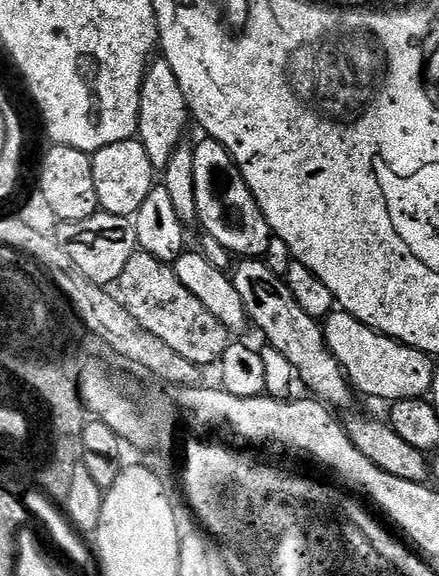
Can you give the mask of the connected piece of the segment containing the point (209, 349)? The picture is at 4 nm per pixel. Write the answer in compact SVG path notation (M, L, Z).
M137 250L126 261L126 269L122 269L114 284L118 298L126 313L146 329L146 333L154 333L158 341L170 345L186 361L195 363L201 369L219 364L222 353L230 342L230 332L210 313L196 297L178 281L175 270L169 264L150 257L150 253Z

